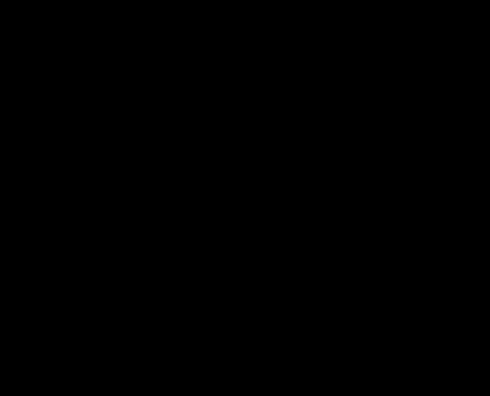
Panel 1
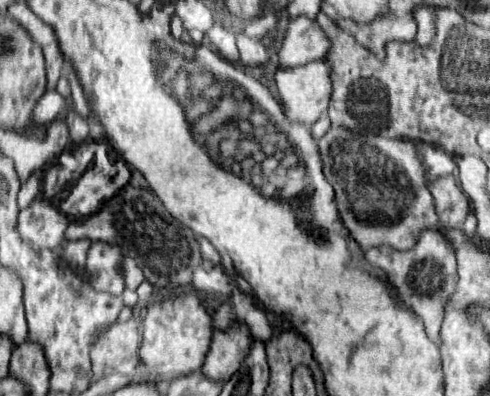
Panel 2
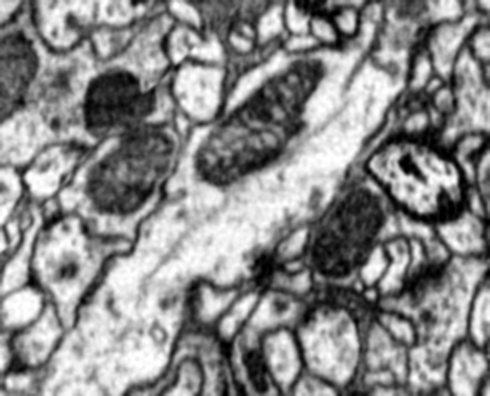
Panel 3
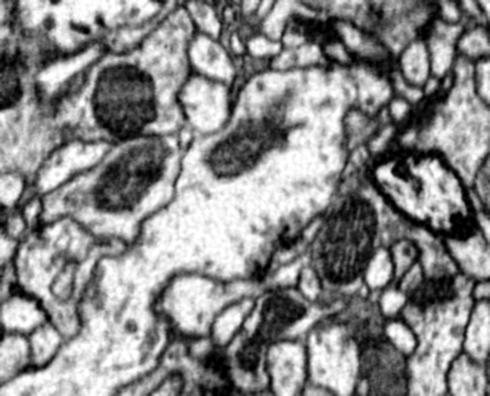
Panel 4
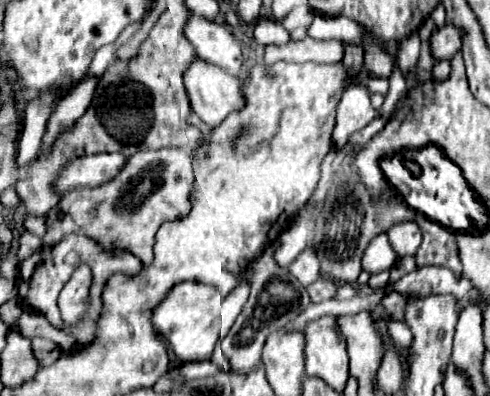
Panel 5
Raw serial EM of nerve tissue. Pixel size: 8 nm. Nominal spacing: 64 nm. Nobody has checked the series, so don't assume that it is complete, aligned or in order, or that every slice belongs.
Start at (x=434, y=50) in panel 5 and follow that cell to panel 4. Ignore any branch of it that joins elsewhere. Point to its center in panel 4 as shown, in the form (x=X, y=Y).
(x=476, y=41)

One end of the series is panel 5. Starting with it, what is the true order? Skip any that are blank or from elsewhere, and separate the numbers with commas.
5, 4, 3, 2

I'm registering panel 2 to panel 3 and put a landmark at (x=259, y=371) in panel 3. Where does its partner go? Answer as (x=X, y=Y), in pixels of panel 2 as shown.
(x=240, y=374)

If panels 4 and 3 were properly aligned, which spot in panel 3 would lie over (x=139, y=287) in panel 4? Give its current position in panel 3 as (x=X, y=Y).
(x=147, y=286)

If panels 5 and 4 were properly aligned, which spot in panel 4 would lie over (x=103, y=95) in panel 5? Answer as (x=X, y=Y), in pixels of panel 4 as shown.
(x=104, y=83)

